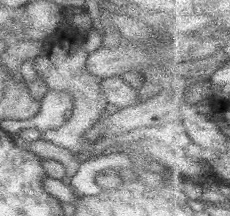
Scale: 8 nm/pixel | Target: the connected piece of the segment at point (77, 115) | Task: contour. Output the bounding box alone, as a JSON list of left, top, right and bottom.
[32,24,105,153]

